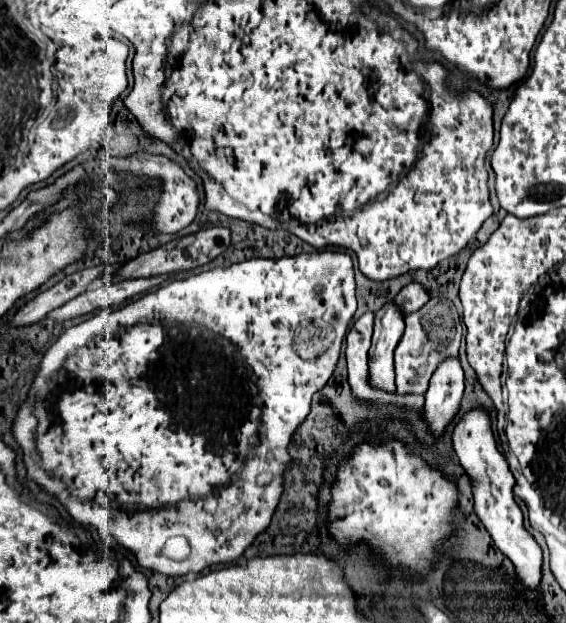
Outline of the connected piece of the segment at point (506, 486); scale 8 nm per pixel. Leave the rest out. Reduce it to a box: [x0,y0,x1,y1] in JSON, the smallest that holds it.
[453,406,543,592]

